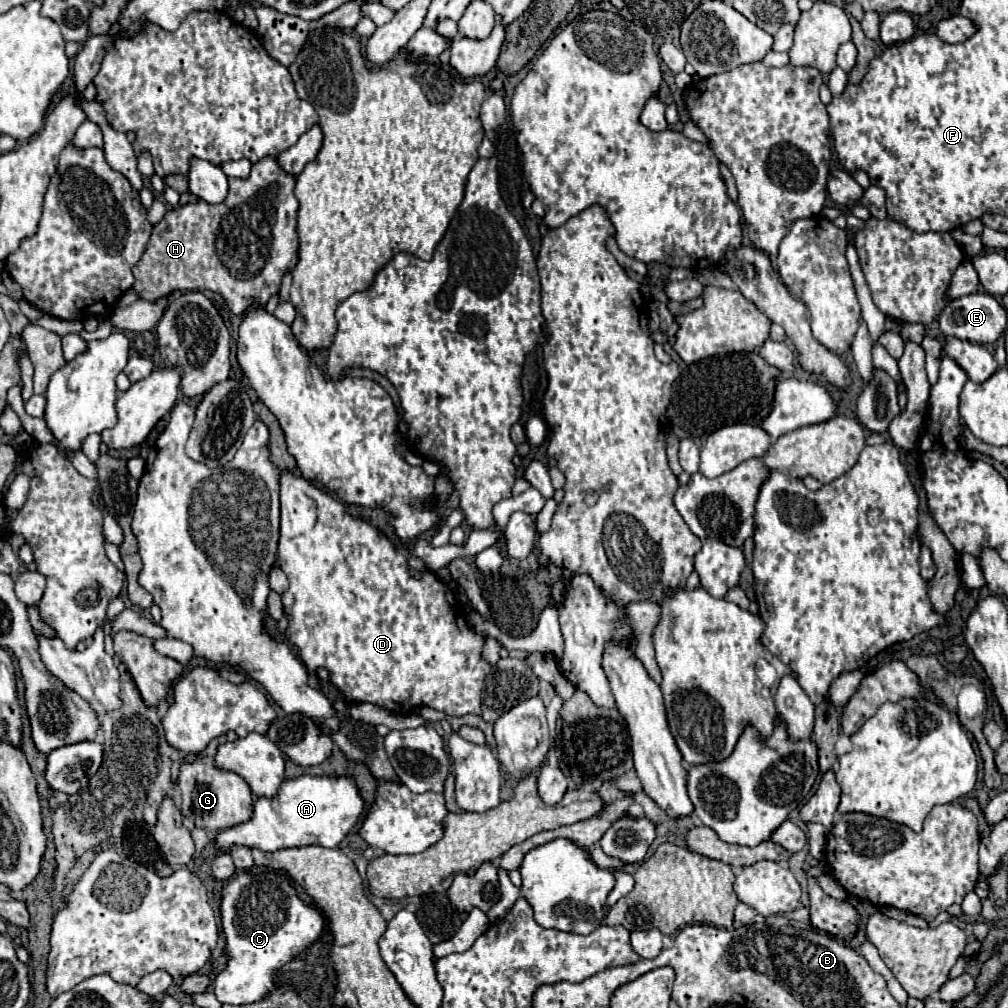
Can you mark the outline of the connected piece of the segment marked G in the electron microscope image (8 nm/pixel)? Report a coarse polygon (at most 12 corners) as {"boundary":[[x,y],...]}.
{"boundary":[[213,756],[181,764],[181,812],[221,832],[247,822],[253,796],[243,776]]}

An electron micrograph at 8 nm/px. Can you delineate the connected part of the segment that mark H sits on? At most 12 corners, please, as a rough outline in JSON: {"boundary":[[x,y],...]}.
{"boundary":[[275,158],[153,226],[131,290],[211,290],[241,316],[297,266]]}

